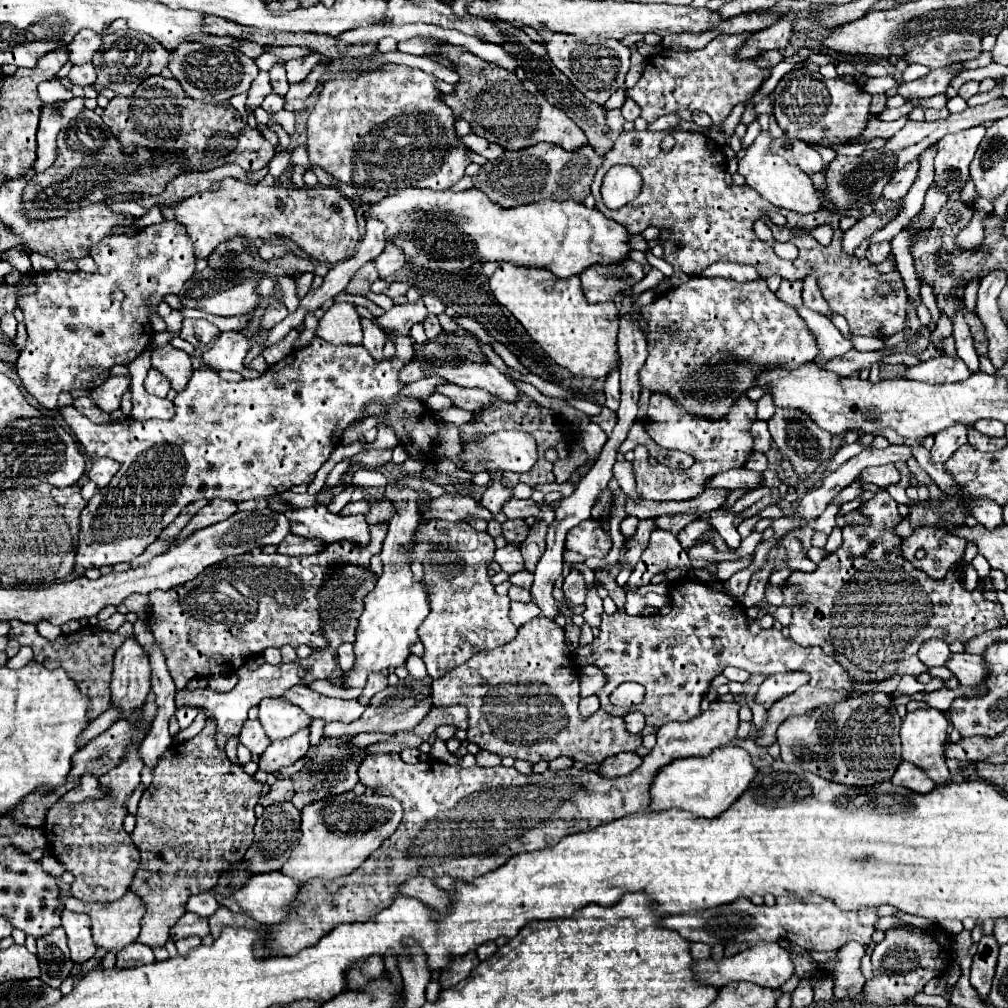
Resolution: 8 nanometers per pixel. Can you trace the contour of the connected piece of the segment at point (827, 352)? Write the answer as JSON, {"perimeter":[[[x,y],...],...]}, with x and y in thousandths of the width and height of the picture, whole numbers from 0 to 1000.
{"perimeter":[[[792,306],[792,312],[798,315],[798,319],[802,321],[802,325],[806,327],[806,331],[810,333],[812,337],[812,345],[813,345],[813,351],[812,355],[808,357],[812,363],[817,359],[817,357],[823,357],[827,353],[833,353],[833,351],[839,351],[843,345],[845,345],[845,339],[841,335],[837,335],[833,331],[833,327],[825,321],[825,317],[821,317],[819,313],[812,313],[810,310],[802,308],[802,306]]]}

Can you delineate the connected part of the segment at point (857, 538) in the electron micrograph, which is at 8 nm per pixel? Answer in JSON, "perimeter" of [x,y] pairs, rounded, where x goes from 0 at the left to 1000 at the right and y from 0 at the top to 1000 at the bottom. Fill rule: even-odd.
{"perimeter":[[[871,486],[871,490],[869,490],[865,496],[861,496],[861,500],[855,502],[855,504],[857,504],[859,512],[863,512],[863,522],[839,522],[839,524],[835,526],[835,532],[837,532],[835,542],[833,542],[827,550],[817,552],[817,554],[813,556],[812,565],[810,565],[808,569],[786,567],[786,569],[782,571],[782,575],[776,579],[778,599],[786,603],[786,617],[784,617],[782,625],[784,625],[784,633],[786,633],[790,639],[794,639],[794,641],[813,641],[821,651],[825,651],[825,653],[831,655],[837,663],[841,663],[841,667],[843,667],[843,671],[847,673],[849,681],[855,681],[855,679],[859,679],[859,677],[873,677],[873,675],[879,675],[879,673],[883,673],[883,671],[887,671],[887,669],[893,669],[893,671],[897,671],[897,669],[911,671],[911,669],[919,667],[921,663],[913,657],[913,653],[911,653],[911,649],[909,649],[911,643],[913,643],[913,639],[915,639],[917,635],[935,633],[935,635],[940,637],[940,639],[946,637],[946,635],[960,637],[962,633],[966,633],[966,631],[970,631],[970,629],[974,629],[974,627],[978,627],[978,625],[986,625],[986,623],[992,621],[992,615],[994,615],[994,611],[996,611],[994,601],[992,601],[990,597],[980,597],[972,585],[960,587],[960,585],[956,583],[956,577],[954,577],[950,565],[942,565],[942,567],[940,567],[940,573],[937,573],[937,575],[925,575],[925,573],[921,573],[917,567],[909,565],[903,558],[899,558],[899,556],[895,554],[895,550],[893,550],[893,538],[895,538],[895,536],[893,536],[893,534],[887,530],[887,526],[885,526],[885,522],[889,522],[889,520],[895,516],[895,512],[893,512],[891,506],[889,506],[887,494],[885,494],[879,486]],[[794,585],[800,587],[804,599],[800,599],[800,601],[790,601],[790,599],[788,599],[788,591],[790,591]]]}

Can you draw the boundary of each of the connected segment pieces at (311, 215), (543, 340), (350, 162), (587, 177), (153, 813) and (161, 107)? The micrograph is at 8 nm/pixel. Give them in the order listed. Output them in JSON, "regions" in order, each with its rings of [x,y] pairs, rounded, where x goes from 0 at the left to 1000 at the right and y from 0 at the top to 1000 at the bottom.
{"regions":[[[[222,177],[216,188],[196,190],[181,198],[175,206],[179,220],[192,240],[194,256],[206,256],[212,246],[232,234],[260,236],[262,240],[286,236],[292,238],[308,256],[323,262],[333,262],[351,252],[357,238],[353,212],[343,194],[333,187],[284,187],[242,183],[234,177]]],[[[496,262],[492,270],[486,274],[486,286],[492,298],[502,304],[508,313],[522,325],[522,329],[528,333],[530,339],[536,341],[536,345],[556,363],[563,365],[571,373],[583,373],[583,375],[597,375],[605,371],[615,361],[613,353],[613,323],[615,323],[615,312],[609,300],[597,300],[595,304],[587,304],[581,300],[575,276],[554,276],[548,270],[542,270],[540,266],[514,266],[512,262]]],[[[385,63],[363,73],[335,71],[331,79],[321,83],[306,119],[308,159],[325,173],[353,187],[397,188],[409,185],[442,188],[458,177],[464,159],[456,135],[450,133],[450,113],[442,107],[437,95],[438,93],[431,87],[429,73],[405,65]]],[[[534,143],[514,151],[500,151],[488,161],[482,161],[474,173],[468,175],[470,187],[482,190],[482,194],[498,202],[498,206],[510,206],[514,202],[528,202],[536,198],[571,198],[579,200],[585,192],[585,183],[591,169],[597,165],[597,155],[593,155],[585,145],[571,151],[562,151],[550,143]]],[[[204,716],[202,724],[187,736],[171,736],[165,750],[157,754],[153,762],[151,778],[143,784],[135,806],[135,821],[131,833],[139,843],[139,861],[131,873],[129,883],[145,893],[145,909],[141,911],[139,937],[149,940],[163,938],[169,931],[169,921],[185,905],[185,895],[190,887],[206,885],[222,865],[228,865],[234,855],[242,851],[242,845],[252,831],[252,800],[256,798],[260,778],[252,776],[236,758],[230,758],[222,746],[214,742],[214,718]]],[[[151,75],[151,77],[143,79],[131,95],[113,95],[107,101],[107,105],[103,107],[101,121],[113,131],[113,135],[119,141],[123,151],[133,151],[137,145],[147,147],[147,149],[173,151],[175,155],[177,153],[181,155],[181,163],[185,163],[187,169],[190,169],[190,171],[212,169],[212,167],[224,165],[224,163],[236,163],[244,171],[254,171],[254,169],[262,167],[272,155],[270,143],[254,127],[248,127],[240,119],[238,121],[232,119],[230,105],[208,105],[208,103],[200,103],[196,99],[188,99],[183,93],[181,85],[173,77],[165,79],[161,75]]]]}

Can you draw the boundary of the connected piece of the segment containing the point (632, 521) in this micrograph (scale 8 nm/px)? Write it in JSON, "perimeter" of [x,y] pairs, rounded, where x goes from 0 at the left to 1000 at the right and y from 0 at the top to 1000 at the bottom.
{"perimeter":[[[623,512],[615,518],[615,528],[619,534],[627,534],[631,530],[631,522],[633,522],[633,514],[629,512]]]}

